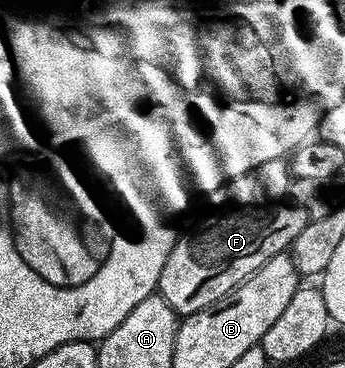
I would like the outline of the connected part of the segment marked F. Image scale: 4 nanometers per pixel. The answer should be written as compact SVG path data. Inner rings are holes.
M312 151L294 152L283 160L272 160L270 164L254 168L246 176L230 179L220 189L217 205L198 224L178 235L171 254L167 254L167 262L163 262L157 283L157 292L177 311L178 317L190 316L226 299L244 280L251 278L267 258L286 251L308 226L312 199L327 180L324 166L309 152Z

